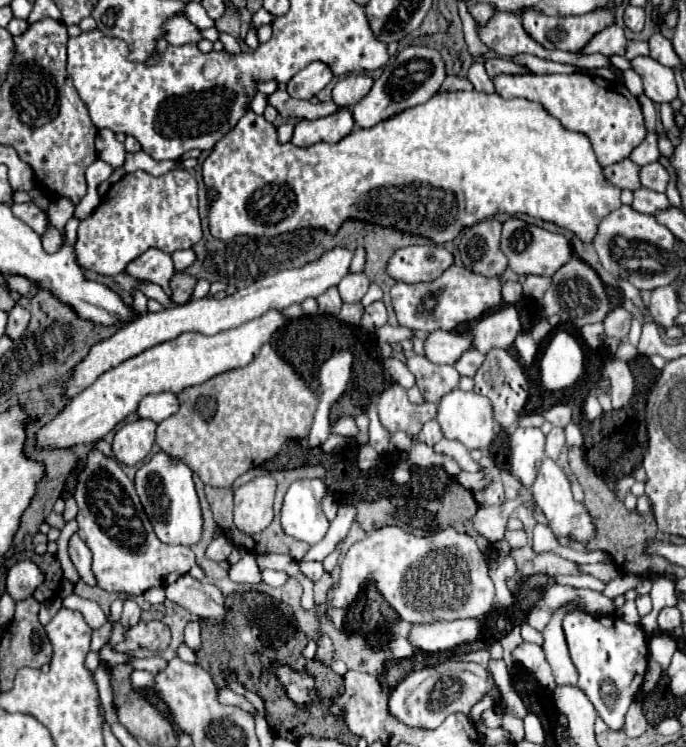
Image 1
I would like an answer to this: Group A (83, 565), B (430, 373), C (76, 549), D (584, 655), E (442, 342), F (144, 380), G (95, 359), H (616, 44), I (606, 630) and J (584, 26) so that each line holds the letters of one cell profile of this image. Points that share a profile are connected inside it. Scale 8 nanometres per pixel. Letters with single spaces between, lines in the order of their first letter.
A C
B
D I
E
F
G
H
J

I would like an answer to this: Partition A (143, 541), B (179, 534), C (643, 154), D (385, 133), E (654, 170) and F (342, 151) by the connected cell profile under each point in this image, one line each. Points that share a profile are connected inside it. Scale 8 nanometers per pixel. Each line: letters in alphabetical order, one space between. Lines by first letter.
A
B
C
D F
E

